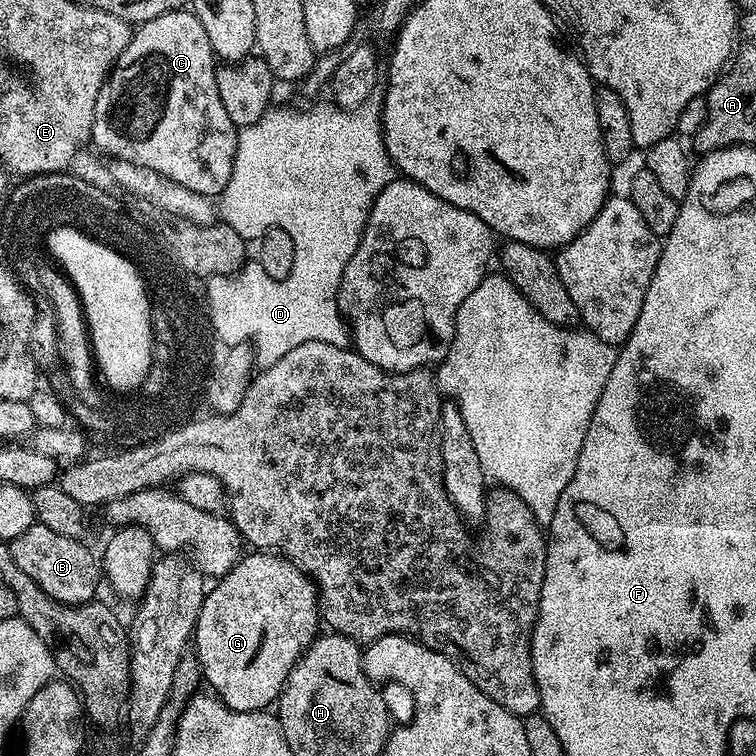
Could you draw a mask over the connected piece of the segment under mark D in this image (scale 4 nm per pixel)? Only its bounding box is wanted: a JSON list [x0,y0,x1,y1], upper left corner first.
[206,91,398,369]

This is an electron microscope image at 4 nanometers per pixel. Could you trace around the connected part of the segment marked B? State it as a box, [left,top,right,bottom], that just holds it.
[10,522,102,604]

